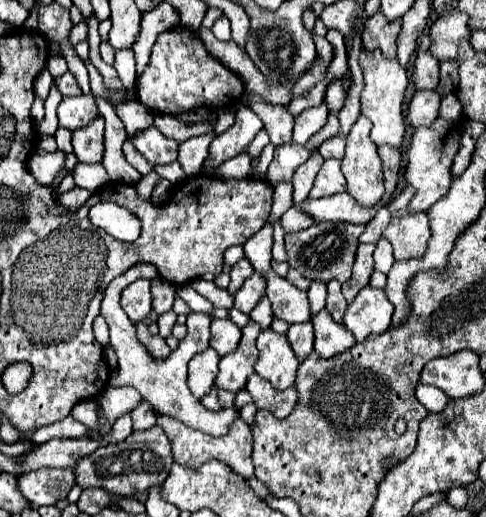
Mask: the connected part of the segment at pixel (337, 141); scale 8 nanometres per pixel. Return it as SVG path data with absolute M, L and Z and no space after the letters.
M332 137L332 139L328 139L328 141L324 141L322 145L320 145L320 155L324 157L324 159L330 159L330 157L334 157L334 159L342 159L344 157L344 145L346 145L346 141L344 139L340 139L340 137Z

